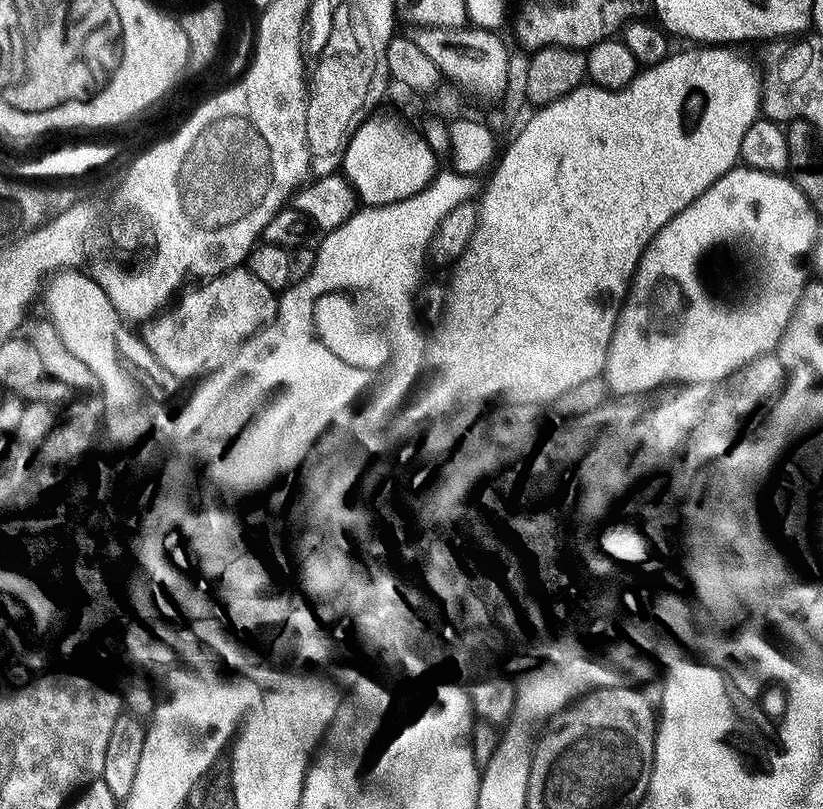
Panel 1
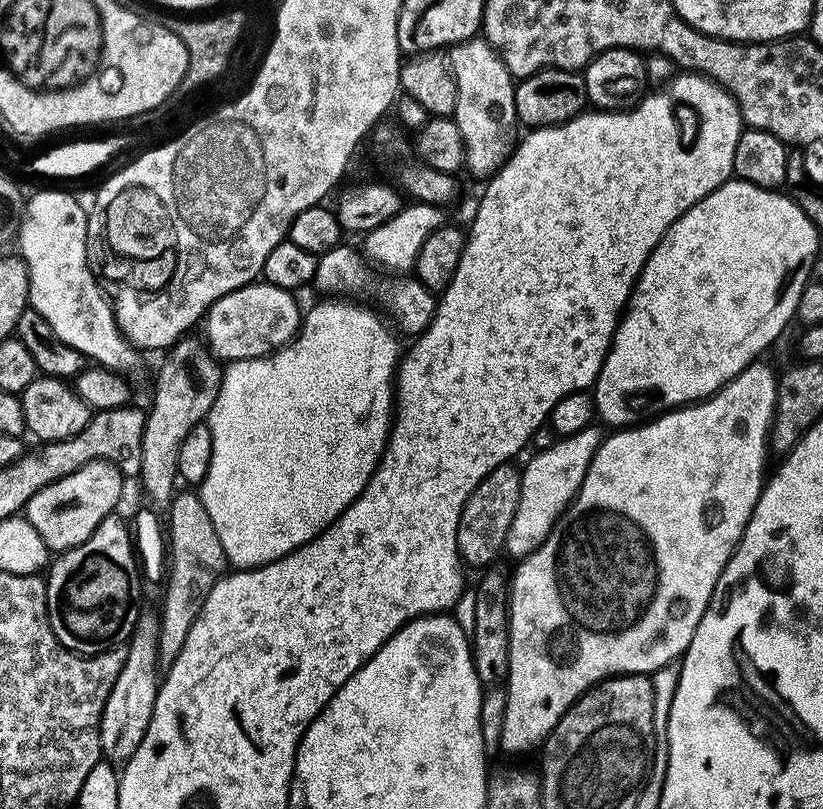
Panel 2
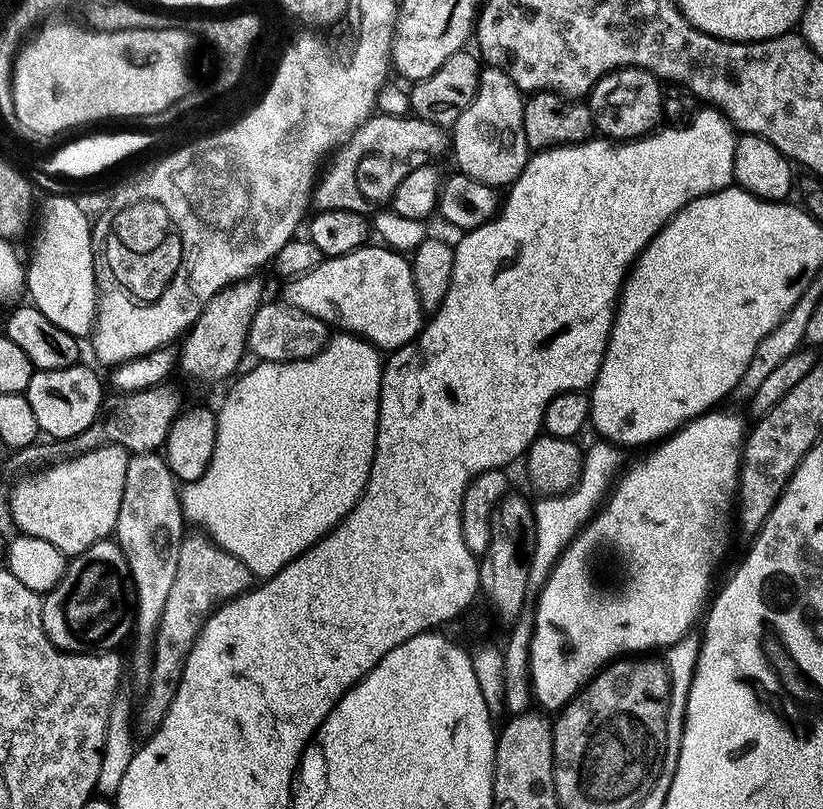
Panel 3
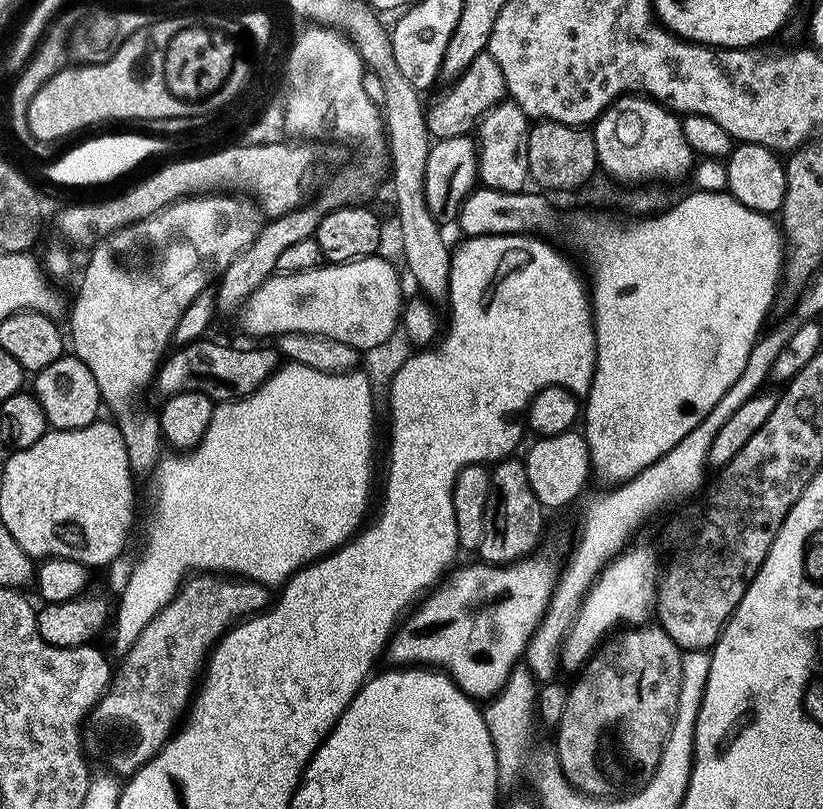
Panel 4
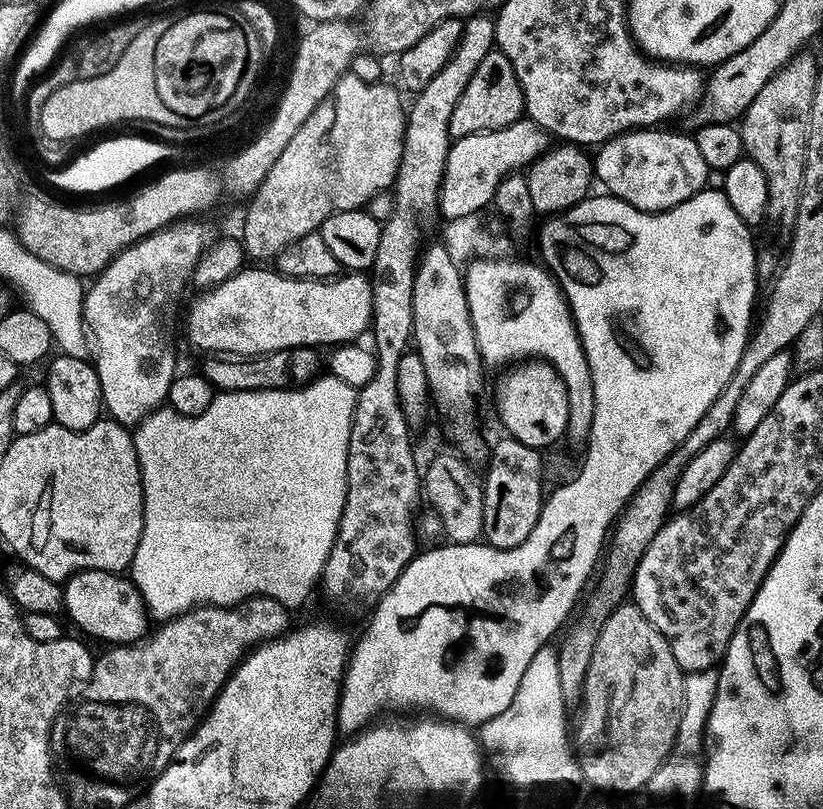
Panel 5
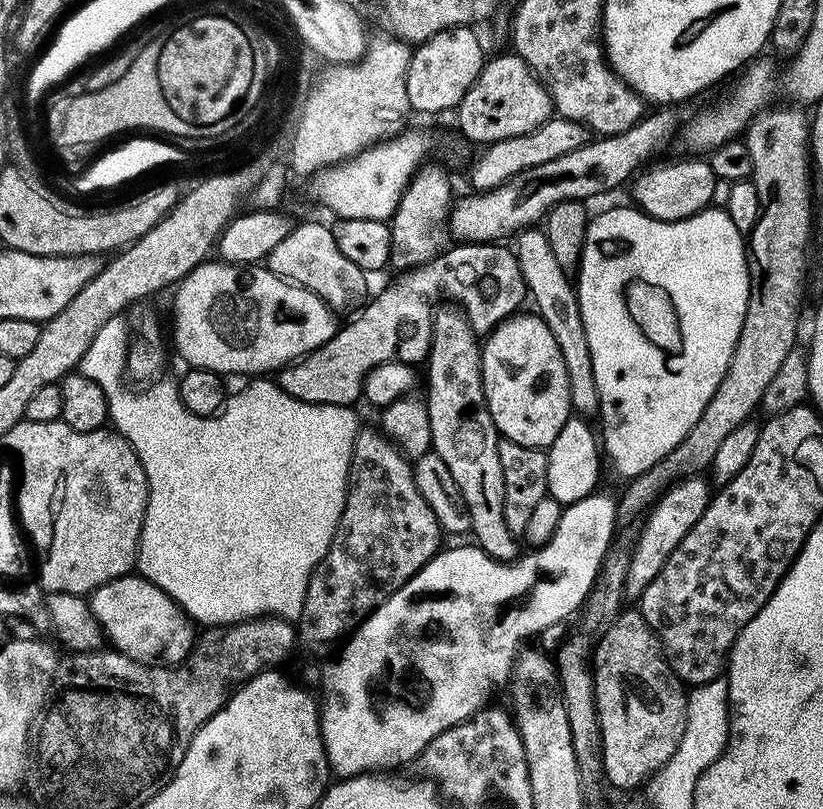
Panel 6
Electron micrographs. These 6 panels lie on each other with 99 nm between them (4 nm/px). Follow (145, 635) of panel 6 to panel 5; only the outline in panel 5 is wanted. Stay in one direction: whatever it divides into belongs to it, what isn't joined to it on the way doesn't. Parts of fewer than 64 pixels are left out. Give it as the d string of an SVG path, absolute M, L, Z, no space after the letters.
M82 570L63 581L63 611L85 632L85 637L105 640L108 646L135 644L150 628L148 609L136 585L127 575L106 570Z

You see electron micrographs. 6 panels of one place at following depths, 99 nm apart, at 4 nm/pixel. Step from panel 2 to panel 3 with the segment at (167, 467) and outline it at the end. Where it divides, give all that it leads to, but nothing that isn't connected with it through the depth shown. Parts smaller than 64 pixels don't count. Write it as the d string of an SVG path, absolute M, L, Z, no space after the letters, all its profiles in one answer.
M251 276L228 284L210 298L183 337L182 348L178 350L179 371L204 384L231 379L239 371L239 361L246 356L249 324L264 298L260 278Z

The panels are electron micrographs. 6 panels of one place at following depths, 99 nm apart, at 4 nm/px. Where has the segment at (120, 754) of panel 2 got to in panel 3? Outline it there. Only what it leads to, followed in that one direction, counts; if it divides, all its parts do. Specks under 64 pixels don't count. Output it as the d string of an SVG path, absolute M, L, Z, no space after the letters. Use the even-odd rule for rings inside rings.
M159 451L129 455L126 486L122 490L122 506L118 506L114 539L122 554L126 554L132 582L136 585L132 672L140 682L147 681L152 673L152 651L158 622L162 618L162 606L166 606L166 594L170 594L170 582L176 569L176 554L172 550L179 548L186 535L184 524L186 517L180 506L178 481L169 470L165 457ZM160 544L169 548L169 552L163 552Z

